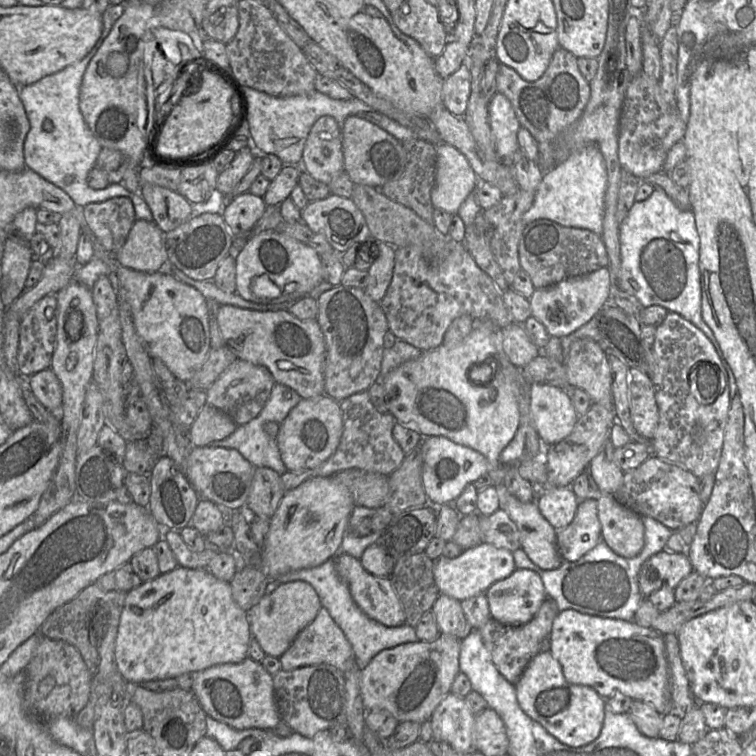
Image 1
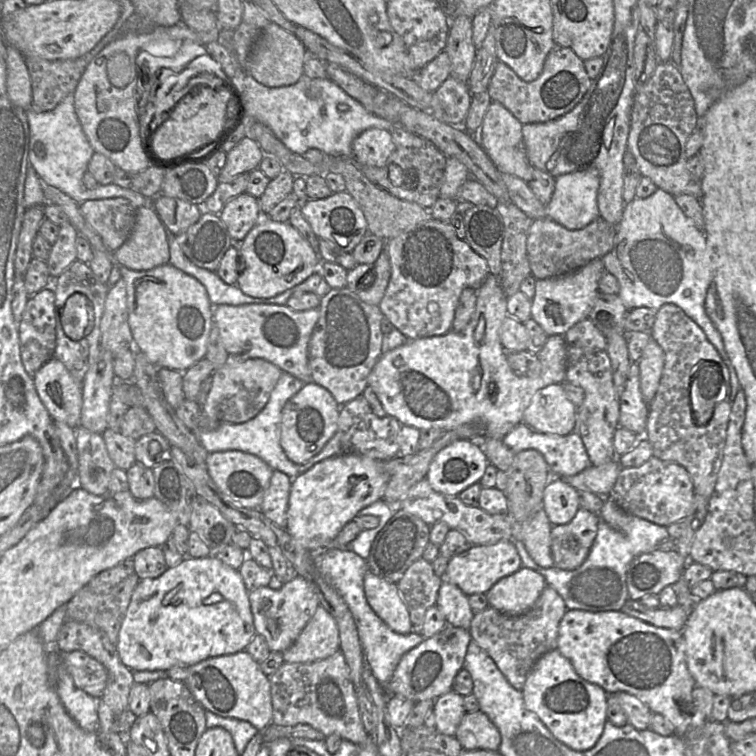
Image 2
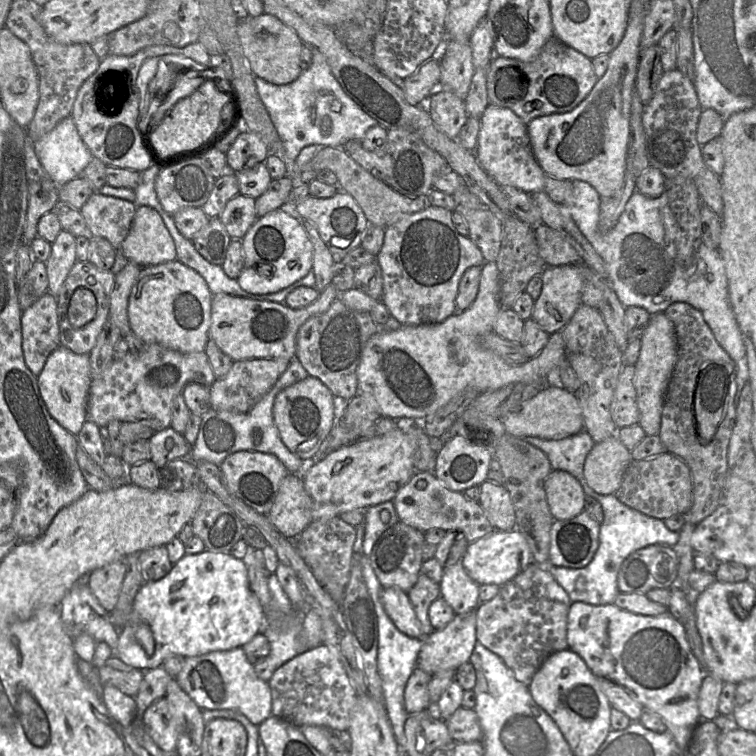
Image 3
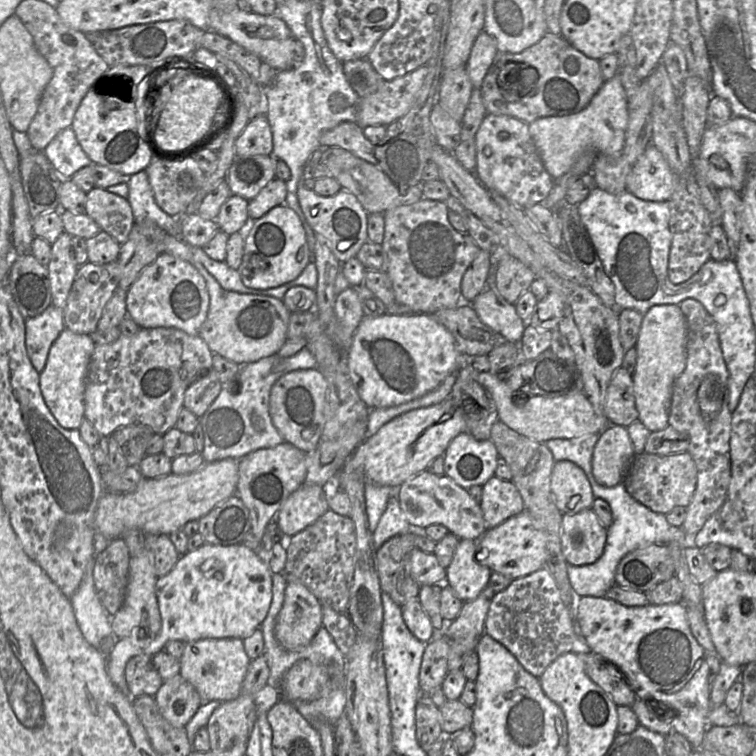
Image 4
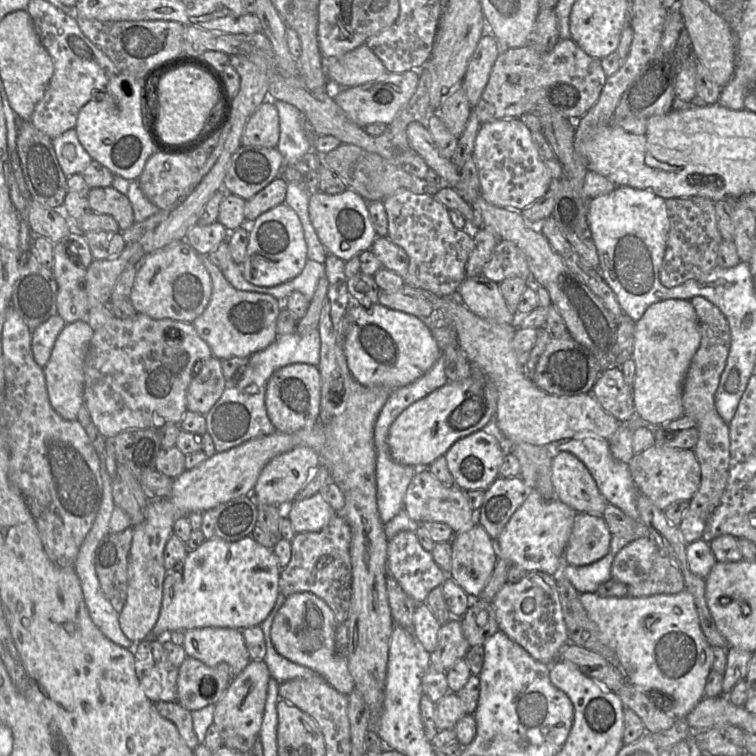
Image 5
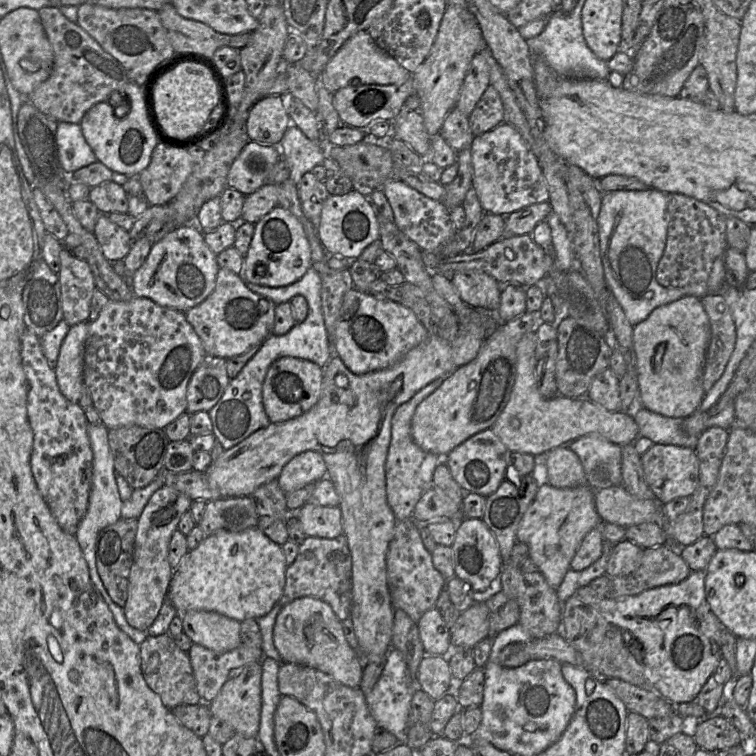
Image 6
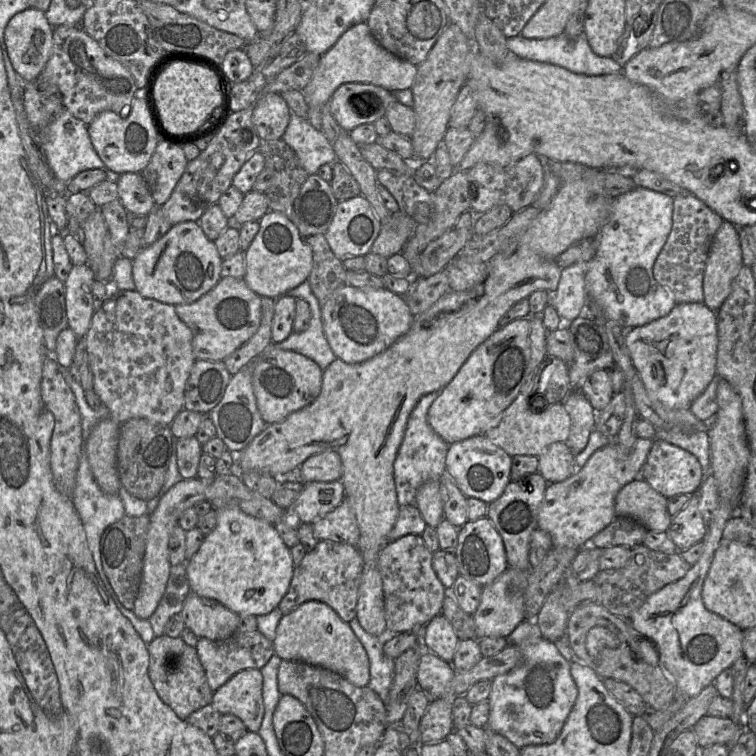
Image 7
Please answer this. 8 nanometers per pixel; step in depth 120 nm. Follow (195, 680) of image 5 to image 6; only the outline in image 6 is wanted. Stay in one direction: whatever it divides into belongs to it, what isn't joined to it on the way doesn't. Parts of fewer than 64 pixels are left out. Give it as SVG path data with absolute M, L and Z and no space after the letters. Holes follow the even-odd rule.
M241 643L237 648L218 653L199 644L191 646L188 652L197 691L202 703L215 699L223 685L251 663L262 662L262 648Z

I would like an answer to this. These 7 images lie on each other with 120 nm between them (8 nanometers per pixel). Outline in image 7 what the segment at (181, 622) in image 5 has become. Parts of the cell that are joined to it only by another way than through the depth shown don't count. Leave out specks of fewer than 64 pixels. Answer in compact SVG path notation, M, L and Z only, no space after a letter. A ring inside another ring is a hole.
M220 486L204 498L217 512L216 527L205 536L197 553L187 562L191 592L216 600L238 615L266 615L287 593L294 563L290 548L274 524L243 512Z

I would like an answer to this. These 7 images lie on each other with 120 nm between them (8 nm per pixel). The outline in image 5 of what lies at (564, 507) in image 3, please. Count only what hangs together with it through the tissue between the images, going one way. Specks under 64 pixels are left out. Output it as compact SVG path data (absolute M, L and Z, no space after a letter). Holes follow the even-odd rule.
M559 451L554 454L551 480L555 490L555 498L567 504L578 513L603 515L609 501L600 492L596 481L585 464L574 454L566 451Z

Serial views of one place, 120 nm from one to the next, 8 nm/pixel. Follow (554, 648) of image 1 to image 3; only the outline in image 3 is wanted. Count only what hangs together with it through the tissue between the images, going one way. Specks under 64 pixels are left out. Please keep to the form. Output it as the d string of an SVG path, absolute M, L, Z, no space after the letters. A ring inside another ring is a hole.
M572 602L567 620L568 649L577 653L590 671L598 678L608 679L628 690L644 709L659 715L676 741L685 751L693 732L702 720L698 708L698 695L706 671L692 653L683 624L669 611L657 616L639 615L615 604L591 605Z

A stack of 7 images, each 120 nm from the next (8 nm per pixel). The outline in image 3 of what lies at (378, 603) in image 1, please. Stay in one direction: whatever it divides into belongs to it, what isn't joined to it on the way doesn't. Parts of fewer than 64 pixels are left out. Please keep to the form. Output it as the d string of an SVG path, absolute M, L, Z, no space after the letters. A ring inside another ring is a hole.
M383 588L380 600L386 614L399 631L409 637L424 638L420 623L405 592L399 588Z

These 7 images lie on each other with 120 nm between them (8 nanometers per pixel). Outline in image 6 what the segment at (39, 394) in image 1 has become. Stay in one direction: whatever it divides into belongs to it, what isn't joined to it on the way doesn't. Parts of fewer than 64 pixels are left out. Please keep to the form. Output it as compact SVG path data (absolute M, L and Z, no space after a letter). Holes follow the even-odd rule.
M89 322L69 328L54 366L58 387L70 402L79 401L84 382L85 341Z

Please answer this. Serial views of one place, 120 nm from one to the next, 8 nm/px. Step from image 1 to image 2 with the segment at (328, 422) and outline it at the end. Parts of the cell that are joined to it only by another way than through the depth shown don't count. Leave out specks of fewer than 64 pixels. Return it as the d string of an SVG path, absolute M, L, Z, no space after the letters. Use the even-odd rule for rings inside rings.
M314 381L305 383L302 389L286 402L282 410L280 443L293 463L302 465L324 448L337 431L340 407L332 394Z

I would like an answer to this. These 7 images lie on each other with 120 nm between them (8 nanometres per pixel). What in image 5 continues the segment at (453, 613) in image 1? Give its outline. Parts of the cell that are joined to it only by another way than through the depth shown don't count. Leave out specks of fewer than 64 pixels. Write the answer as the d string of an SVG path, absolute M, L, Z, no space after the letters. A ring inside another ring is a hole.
M479 523L456 533L451 541L449 577L472 598L480 597L499 559L495 541Z

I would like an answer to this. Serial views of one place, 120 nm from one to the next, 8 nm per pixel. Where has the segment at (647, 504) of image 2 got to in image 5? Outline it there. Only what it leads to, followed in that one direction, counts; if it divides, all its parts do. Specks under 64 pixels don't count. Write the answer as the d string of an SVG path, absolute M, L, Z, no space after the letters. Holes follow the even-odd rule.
M654 445L634 454L629 462L629 469L638 490L663 511L677 501L690 501L701 480L699 461L693 449Z

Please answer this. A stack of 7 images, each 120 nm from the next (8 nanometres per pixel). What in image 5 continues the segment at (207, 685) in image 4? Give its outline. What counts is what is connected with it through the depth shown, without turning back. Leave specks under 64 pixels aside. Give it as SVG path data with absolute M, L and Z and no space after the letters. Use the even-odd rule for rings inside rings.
M219 627L194 628L186 630L184 635L183 647L187 657L198 659L207 666L215 667L225 662L230 666L234 676L237 676L251 661L242 631L239 629Z

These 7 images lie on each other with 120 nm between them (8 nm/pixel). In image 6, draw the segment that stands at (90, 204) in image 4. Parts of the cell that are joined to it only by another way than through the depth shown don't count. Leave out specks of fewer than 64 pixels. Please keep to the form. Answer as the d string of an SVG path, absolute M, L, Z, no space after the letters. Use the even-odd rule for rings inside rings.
M109 180L90 189L89 200L100 213L127 213L128 194L123 186Z

